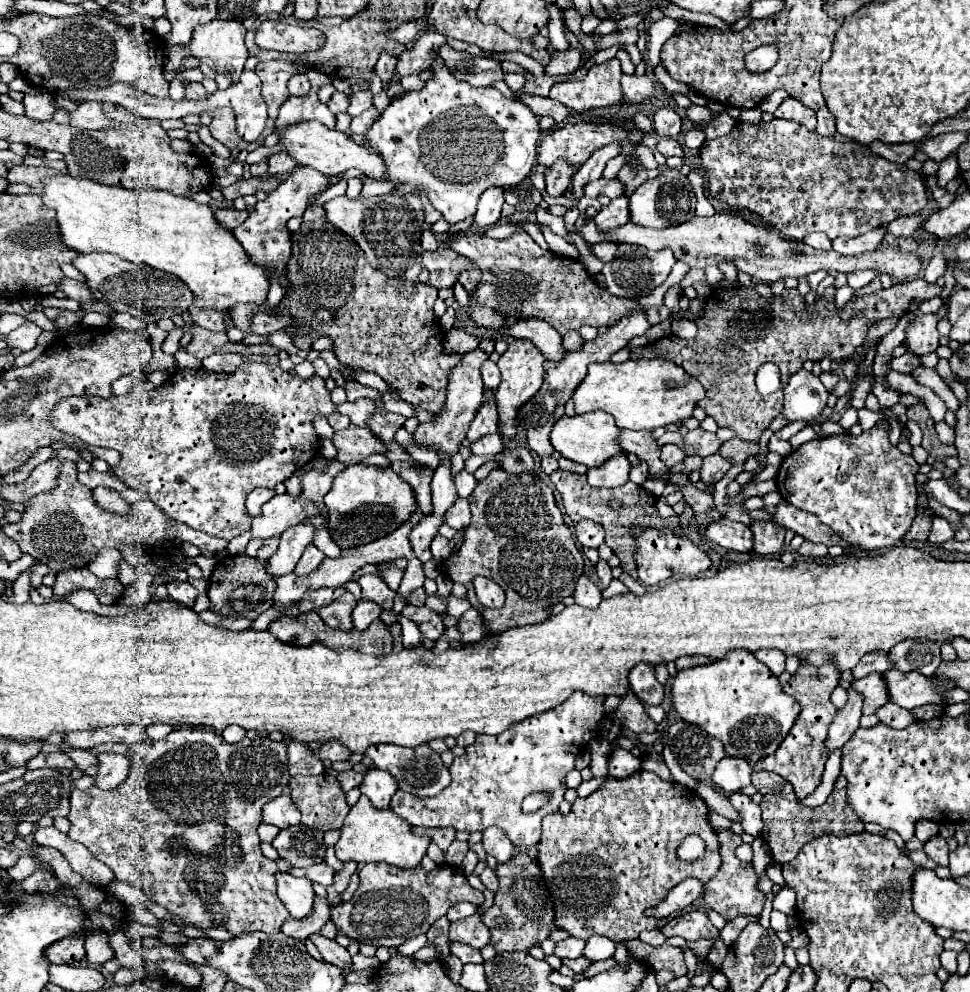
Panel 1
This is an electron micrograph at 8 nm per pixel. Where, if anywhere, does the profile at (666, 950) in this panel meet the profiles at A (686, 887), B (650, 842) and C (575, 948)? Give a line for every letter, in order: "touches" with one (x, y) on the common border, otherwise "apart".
A: apart
B: touches (630, 939)
C: apart

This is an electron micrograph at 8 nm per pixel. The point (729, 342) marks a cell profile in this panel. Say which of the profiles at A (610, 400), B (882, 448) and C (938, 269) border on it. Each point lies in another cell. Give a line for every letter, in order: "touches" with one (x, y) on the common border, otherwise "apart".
A: touches (683, 369)
B: apart
C: touches (927, 280)

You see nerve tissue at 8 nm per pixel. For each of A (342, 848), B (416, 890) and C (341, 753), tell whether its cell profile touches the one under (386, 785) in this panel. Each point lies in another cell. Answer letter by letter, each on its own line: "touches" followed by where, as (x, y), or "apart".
A: touches (372, 805)
B: apart
C: apart

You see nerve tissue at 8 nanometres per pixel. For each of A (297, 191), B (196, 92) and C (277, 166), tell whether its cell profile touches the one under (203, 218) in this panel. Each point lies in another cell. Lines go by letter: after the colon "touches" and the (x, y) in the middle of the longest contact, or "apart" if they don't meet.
A: touches (246, 254)
B: apart
C: apart

